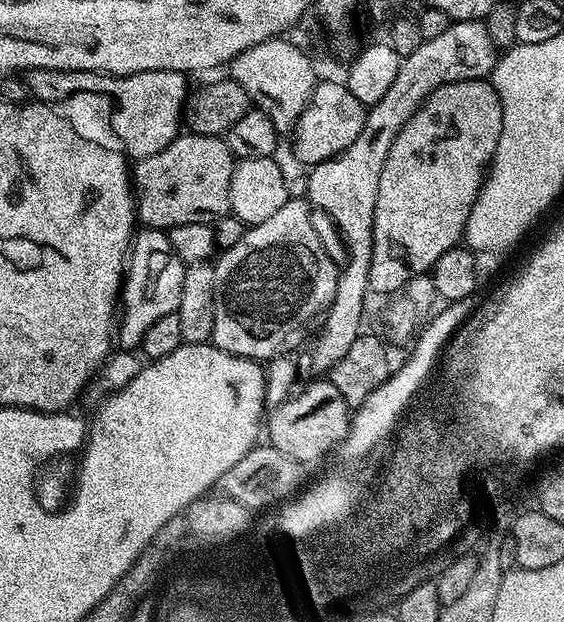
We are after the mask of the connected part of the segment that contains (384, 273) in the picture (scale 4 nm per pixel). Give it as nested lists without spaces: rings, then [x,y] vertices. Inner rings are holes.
[[[488,79],[484,80],[460,80],[459,82],[451,82],[450,84],[444,84],[439,86],[436,90],[430,94],[429,97],[422,104],[420,110],[418,110],[412,118],[407,122],[407,126],[403,126],[403,130],[399,130],[399,134],[395,138],[395,142],[391,146],[389,153],[387,154],[387,160],[383,162],[383,172],[379,174],[379,188],[377,190],[377,197],[375,198],[375,218],[373,219],[373,249],[371,250],[371,270],[369,271],[369,290],[370,293],[385,296],[388,292],[400,293],[404,289],[405,285],[409,284],[417,276],[426,275],[432,269],[435,262],[439,262],[439,258],[443,258],[443,254],[447,254],[447,250],[458,247],[462,243],[463,237],[466,235],[465,224],[469,220],[469,215],[473,213],[473,203],[477,197],[478,192],[481,191],[481,185],[487,175],[487,169],[493,159],[495,150],[497,149],[497,143],[501,137],[501,131],[503,130],[503,110],[501,109],[501,99],[497,96],[497,92],[493,89],[492,83]]]

